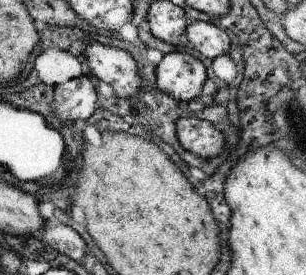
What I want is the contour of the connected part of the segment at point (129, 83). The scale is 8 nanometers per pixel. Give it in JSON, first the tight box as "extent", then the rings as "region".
{"extent":[82,41,140,99],"region":[[[96,41],[82,43],[88,69],[94,77],[98,77],[98,81],[108,83],[114,93],[124,99],[138,93],[140,77],[136,75],[136,61],[130,53],[112,45],[100,45]]]}

